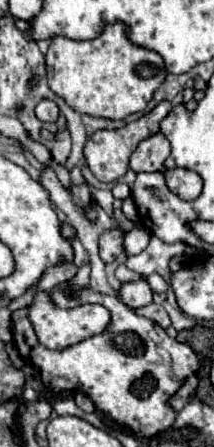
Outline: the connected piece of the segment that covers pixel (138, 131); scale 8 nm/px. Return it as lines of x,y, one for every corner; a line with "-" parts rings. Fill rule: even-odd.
161,101
151,113
143,115
141,119
137,121
131,121
119,129
101,129
97,133
93,133
87,143
85,143
85,161
87,161
87,167
91,169
91,173
103,181
103,183
115,183
117,179
121,179
127,169
129,169
129,157
131,153
135,151
135,147
139,145
139,141
143,141
145,137
153,135
159,131
159,121
171,111
171,103
169,101

